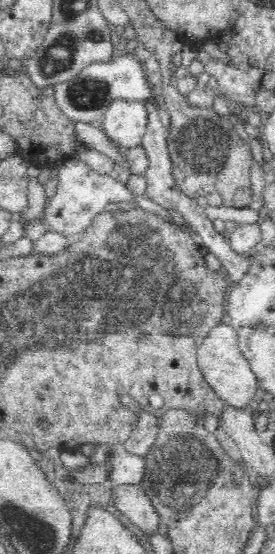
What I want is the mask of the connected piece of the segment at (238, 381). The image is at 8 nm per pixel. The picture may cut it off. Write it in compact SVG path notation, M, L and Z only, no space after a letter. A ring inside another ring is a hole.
M222 321L215 328L212 328L211 332L208 332L203 341L200 341L199 350L196 352L196 364L207 385L225 405L229 404L229 406L234 406L239 410L247 409L249 402L255 398L259 390L249 363L237 347L237 339L233 334L233 329Z

